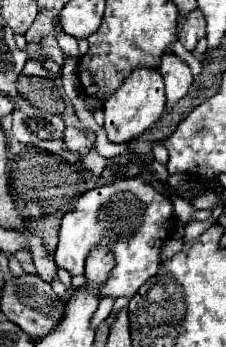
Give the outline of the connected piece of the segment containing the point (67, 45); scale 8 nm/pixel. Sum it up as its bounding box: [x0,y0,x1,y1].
[57,33,79,57]

